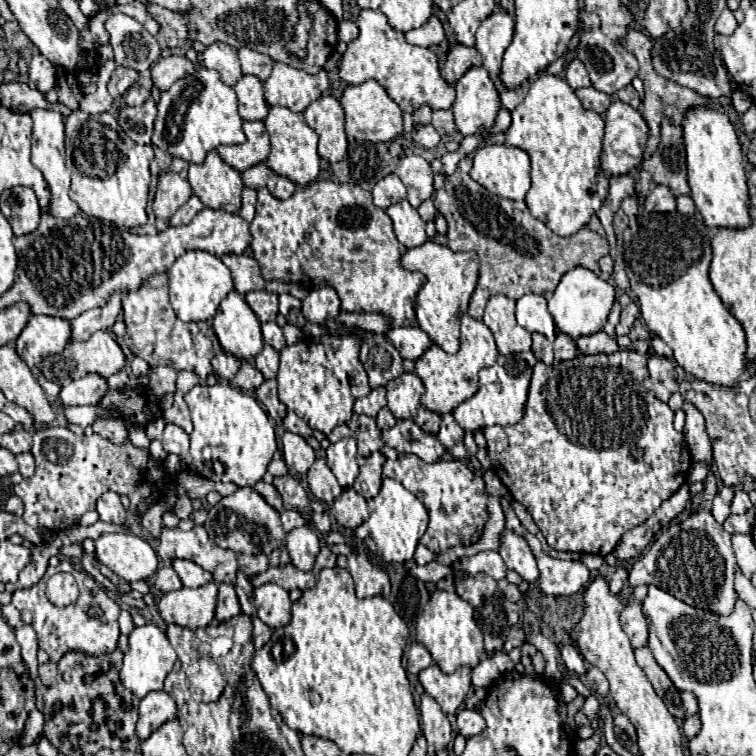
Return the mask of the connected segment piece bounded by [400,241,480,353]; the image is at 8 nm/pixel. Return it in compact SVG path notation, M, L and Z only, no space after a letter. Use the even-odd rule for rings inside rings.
M426 241L420 247L408 249L400 263L404 269L420 271L428 279L416 297L416 315L420 329L426 331L432 343L442 347L446 353L456 353L460 349L460 317L466 313L468 301L478 281L478 255L474 251L454 253L444 245Z

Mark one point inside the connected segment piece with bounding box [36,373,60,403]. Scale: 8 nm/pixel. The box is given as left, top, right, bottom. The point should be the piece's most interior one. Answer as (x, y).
(51, 389)

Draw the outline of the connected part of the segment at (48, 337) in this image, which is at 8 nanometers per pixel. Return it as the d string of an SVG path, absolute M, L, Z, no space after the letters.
M32 315L16 339L16 351L30 369L52 353L62 353L70 341L70 323L66 319Z

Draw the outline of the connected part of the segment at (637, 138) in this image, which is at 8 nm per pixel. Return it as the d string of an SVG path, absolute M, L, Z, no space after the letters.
M614 101L606 111L606 133L604 133L604 149L602 149L602 169L608 177L628 175L632 173L644 157L644 149L648 143L648 125L638 109L624 105L622 101Z

